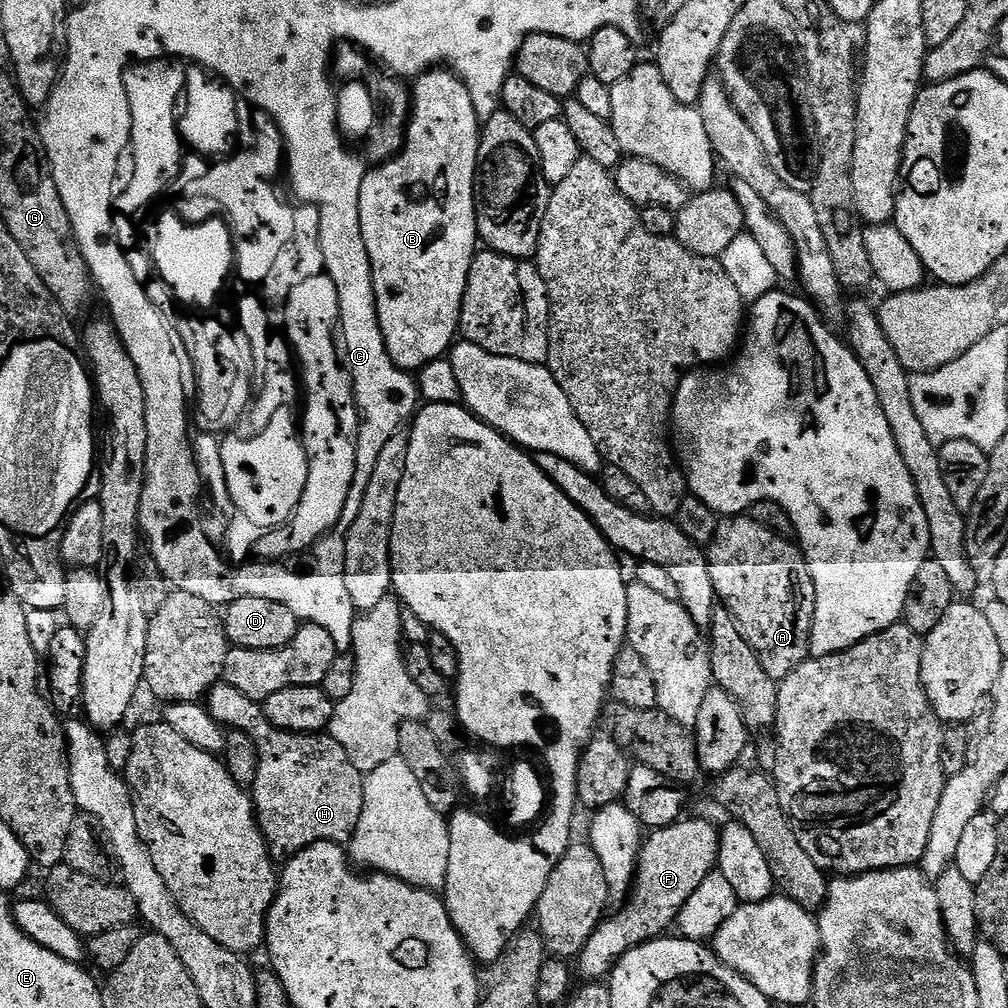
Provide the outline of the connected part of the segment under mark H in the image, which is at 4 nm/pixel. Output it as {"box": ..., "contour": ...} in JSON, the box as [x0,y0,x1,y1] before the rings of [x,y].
{"box":[206,682,364,861],"contour":[[[223,682],[210,689],[206,707],[225,729],[248,735],[258,750],[258,778],[250,795],[273,861],[287,861],[290,854],[318,842],[347,845],[358,830],[358,818],[362,818],[364,776],[331,734],[282,730],[268,721],[257,701]]]}

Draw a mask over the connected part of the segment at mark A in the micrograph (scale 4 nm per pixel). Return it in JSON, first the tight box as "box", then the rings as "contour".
{"box":[706,514,816,681],"contour":[[[748,514],[721,519],[712,543],[707,545],[706,555],[710,566],[710,578],[714,582],[716,599],[728,609],[738,622],[740,633],[750,642],[762,670],[774,681],[782,681],[802,661],[809,659],[810,634],[816,605],[816,591],[804,554],[791,539],[785,538],[751,519]]]}

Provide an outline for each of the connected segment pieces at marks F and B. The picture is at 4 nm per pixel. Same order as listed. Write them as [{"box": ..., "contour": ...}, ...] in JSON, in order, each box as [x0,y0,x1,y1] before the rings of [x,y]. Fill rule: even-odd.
[{"box":[578,818,720,981],"contour":[[[681,818],[670,826],[647,833],[640,845],[634,887],[626,900],[628,909],[617,916],[609,915],[601,920],[578,957],[585,981],[603,981],[631,948],[663,937],[667,933],[664,931],[679,921],[680,912],[686,906],[690,894],[694,894],[694,890],[698,890],[698,886],[702,886],[702,882],[706,882],[706,878],[717,871],[720,828],[708,820],[688,819]]]},{"box":[360,70,482,370],"contour":[[[429,70],[415,77],[410,88],[412,110],[408,118],[408,131],[404,133],[404,147],[392,157],[385,160],[373,170],[365,171],[360,195],[360,225],[362,226],[362,242],[366,242],[366,254],[372,267],[374,282],[374,298],[376,313],[382,326],[382,338],[386,342],[386,350],[398,367],[405,370],[419,370],[430,362],[441,359],[451,349],[458,336],[460,311],[468,285],[468,275],[472,260],[478,251],[476,235],[476,159],[480,149],[480,133],[482,121],[474,110],[474,102],[470,98],[470,90],[464,81],[451,70]]]}]

